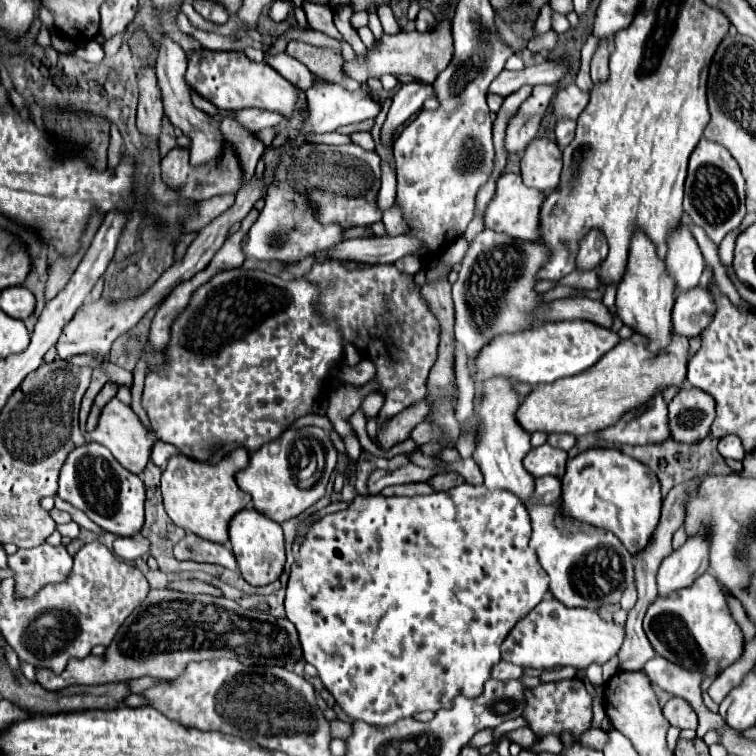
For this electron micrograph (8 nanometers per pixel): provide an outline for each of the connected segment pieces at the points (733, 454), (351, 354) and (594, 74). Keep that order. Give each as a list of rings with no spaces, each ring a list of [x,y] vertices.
[[[728,435],[728,437],[722,437],[720,443],[718,443],[718,451],[724,459],[744,459],[744,449],[742,449],[742,443],[740,443],[740,437],[736,435]]]
[[[344,345],[344,361],[348,366],[355,366],[362,360],[360,352],[352,345]]]
[[[606,41],[600,45],[600,49],[594,53],[592,57],[592,71],[590,71],[590,77],[594,83],[606,83],[608,79],[608,55],[610,51],[606,49]]]

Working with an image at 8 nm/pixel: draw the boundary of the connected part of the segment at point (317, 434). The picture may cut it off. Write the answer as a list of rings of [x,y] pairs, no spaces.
[[[290,427],[276,441],[262,445],[252,453],[246,469],[236,473],[236,483],[242,491],[252,495],[252,505],[266,517],[284,523],[310,505],[314,505],[326,491],[328,479],[336,467],[336,449],[320,427]]]

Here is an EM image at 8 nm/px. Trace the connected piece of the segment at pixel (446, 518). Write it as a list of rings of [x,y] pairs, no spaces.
[[[462,483],[458,487],[452,487],[448,491],[440,491],[440,493],[430,493],[430,495],[422,495],[422,497],[384,497],[384,495],[356,495],[354,501],[350,503],[350,507],[346,507],[344,511],[338,511],[338,513],[332,513],[332,515],[326,515],[322,517],[314,527],[312,531],[306,535],[302,547],[300,547],[300,555],[296,559],[296,563],[292,565],[292,573],[290,573],[290,579],[288,579],[288,587],[286,587],[286,617],[296,625],[296,631],[300,635],[300,645],[302,645],[302,657],[314,665],[318,669],[318,675],[324,683],[324,687],[334,695],[336,703],[340,705],[340,709],[350,717],[350,719],[360,719],[360,721],[366,721],[368,725],[376,725],[376,727],[384,727],[384,725],[392,725],[400,719],[406,719],[406,717],[412,717],[420,711],[438,711],[438,709],[444,709],[452,703],[452,699],[456,695],[464,695],[464,697],[478,697],[480,695],[480,689],[484,687],[484,683],[490,679],[490,669],[492,665],[496,665],[496,661],[500,661],[500,645],[504,641],[504,637],[508,635],[508,631],[516,625],[516,621],[520,617],[524,617],[524,613],[530,613],[542,599],[544,599],[544,593],[548,591],[548,577],[544,577],[544,573],[540,573],[540,565],[536,565],[536,553],[532,553],[532,549],[528,547],[528,541],[530,541],[530,515],[524,507],[524,503],[514,495],[514,493],[508,493],[504,489],[486,489],[484,485],[468,485],[468,483]]]

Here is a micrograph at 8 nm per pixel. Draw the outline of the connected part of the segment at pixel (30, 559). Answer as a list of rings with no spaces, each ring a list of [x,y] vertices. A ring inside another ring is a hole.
[[[48,543],[36,549],[18,549],[8,557],[8,567],[14,571],[16,591],[24,597],[34,597],[46,583],[62,581],[72,569],[72,557],[60,547]]]

